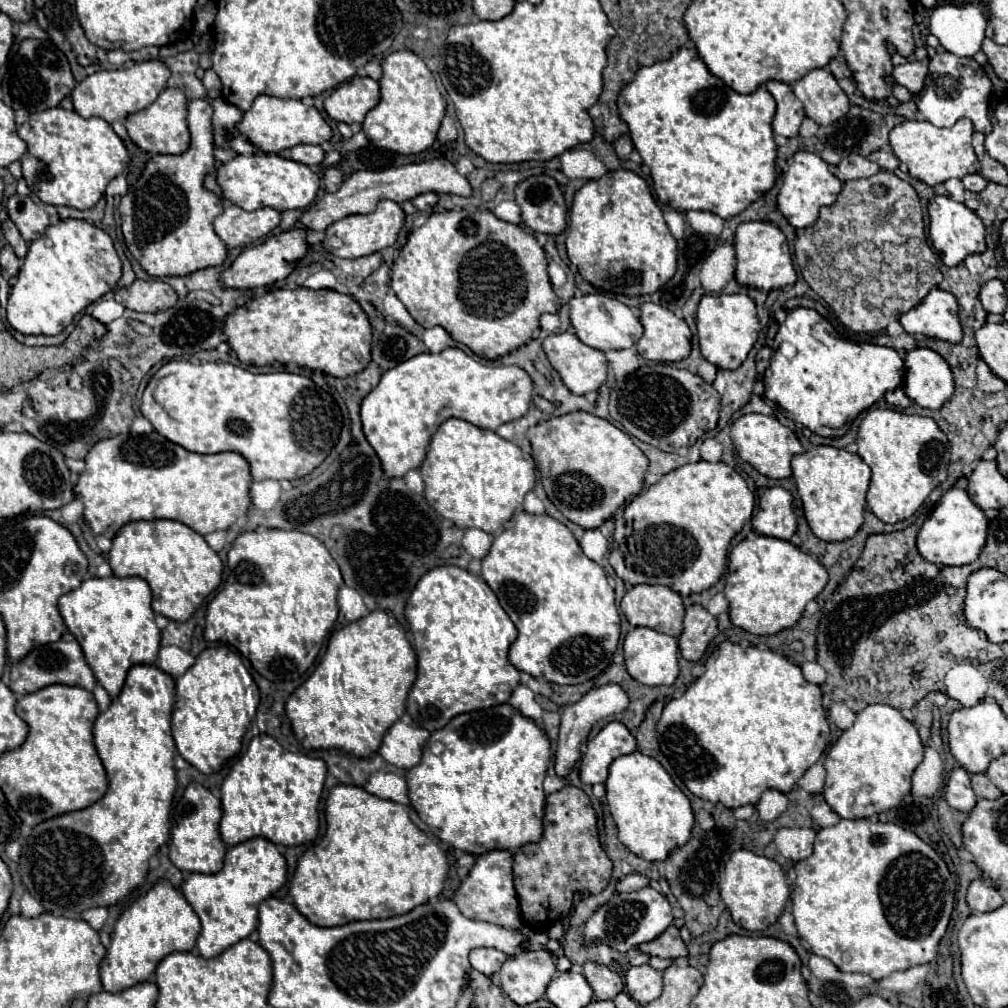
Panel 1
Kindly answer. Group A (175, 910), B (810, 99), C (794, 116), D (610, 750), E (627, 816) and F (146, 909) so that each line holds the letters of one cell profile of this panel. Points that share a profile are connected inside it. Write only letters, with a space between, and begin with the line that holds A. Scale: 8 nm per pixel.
A F
B
C
D
E

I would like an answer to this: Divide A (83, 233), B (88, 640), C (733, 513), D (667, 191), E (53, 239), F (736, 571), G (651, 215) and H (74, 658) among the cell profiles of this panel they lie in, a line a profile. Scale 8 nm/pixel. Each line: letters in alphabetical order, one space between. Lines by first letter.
A E
B
C
D
F
G
H

